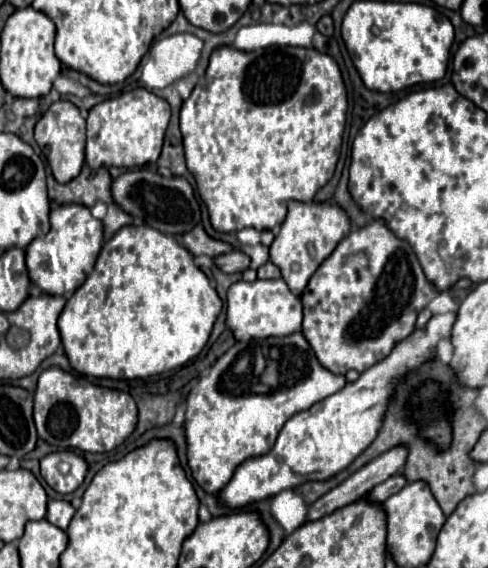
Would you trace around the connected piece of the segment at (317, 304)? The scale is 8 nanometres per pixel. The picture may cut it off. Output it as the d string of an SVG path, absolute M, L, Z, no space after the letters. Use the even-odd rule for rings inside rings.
M373 219L365 227L353 229L309 279L309 285L303 291L303 335L325 369L343 375L349 369L365 371L379 359L387 357L397 341L413 333L419 311L437 295L439 291L425 277L421 263L413 253L413 247L407 241L399 239L383 219ZM361 251L365 251L366 259L357 259L357 253Z

